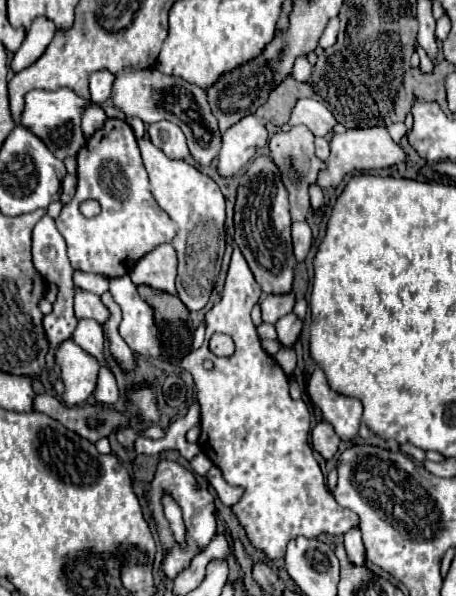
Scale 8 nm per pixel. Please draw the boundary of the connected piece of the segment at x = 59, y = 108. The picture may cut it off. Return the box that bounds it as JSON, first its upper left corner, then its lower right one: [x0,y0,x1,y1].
[21,90,91,158]

